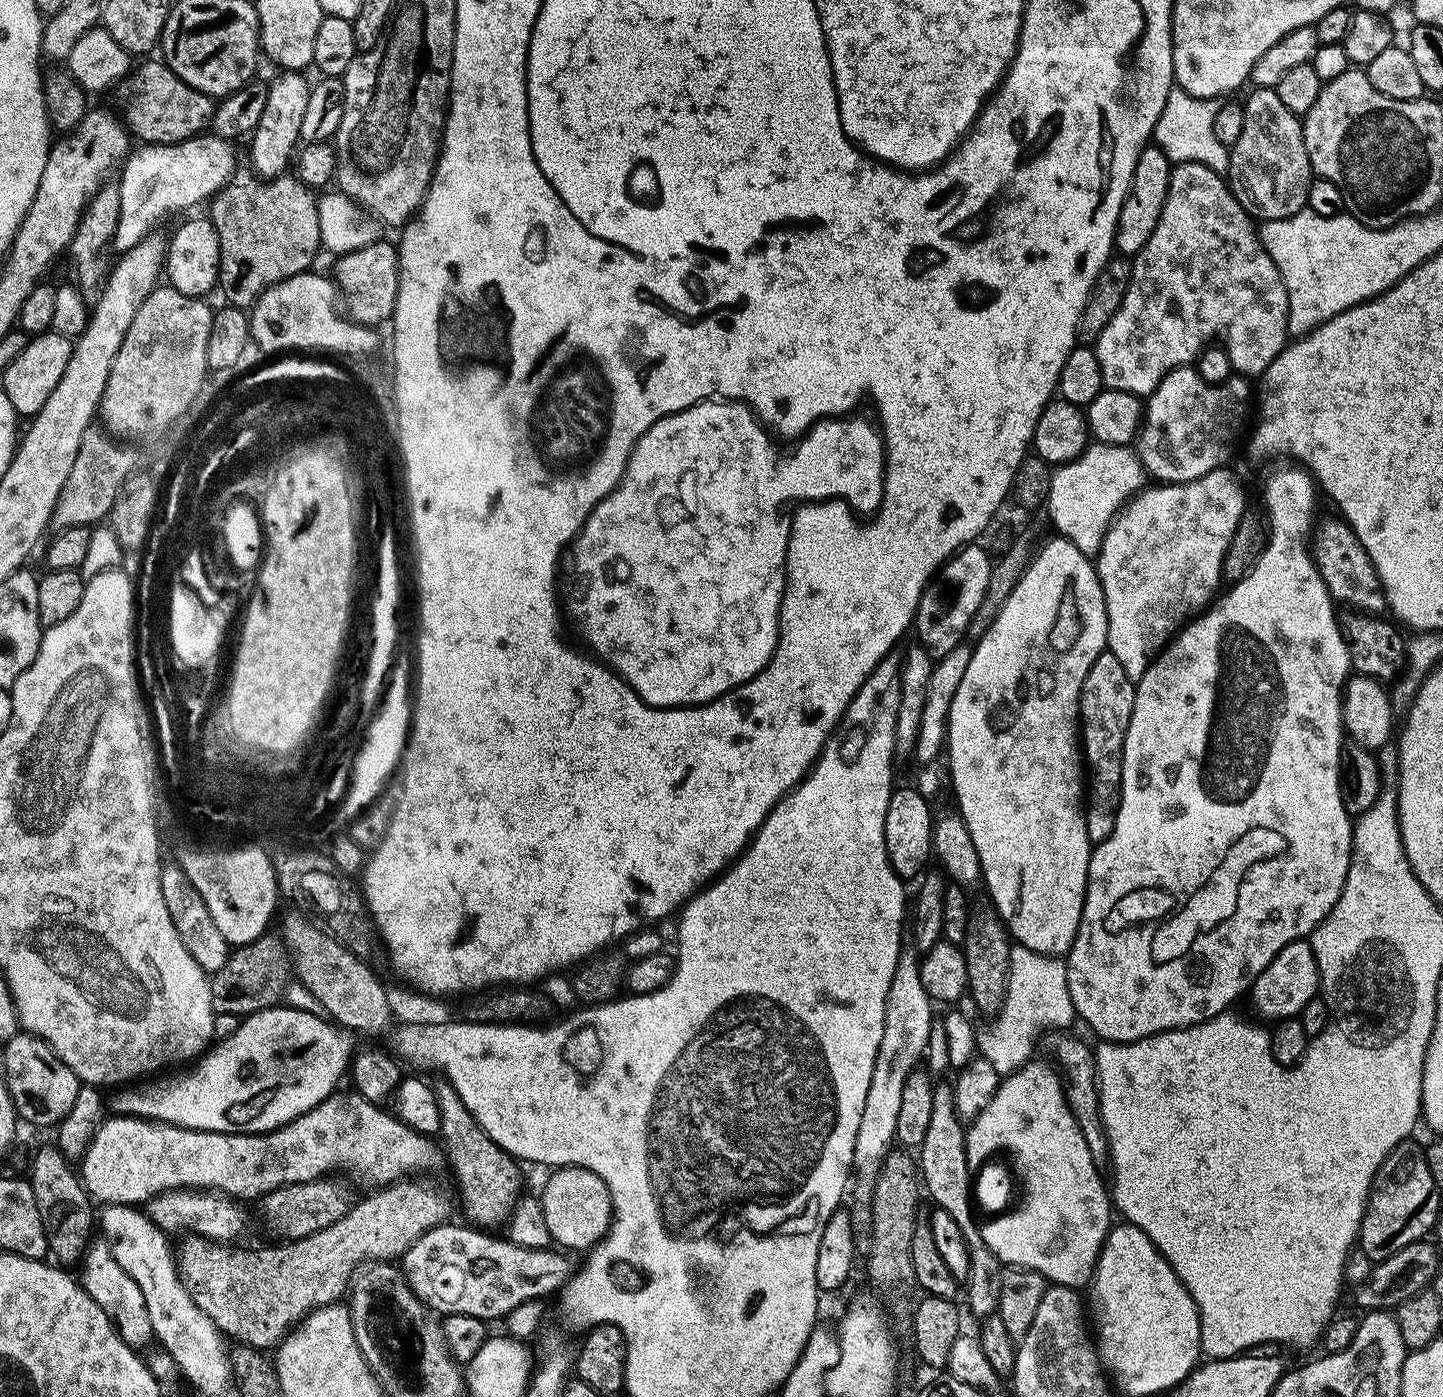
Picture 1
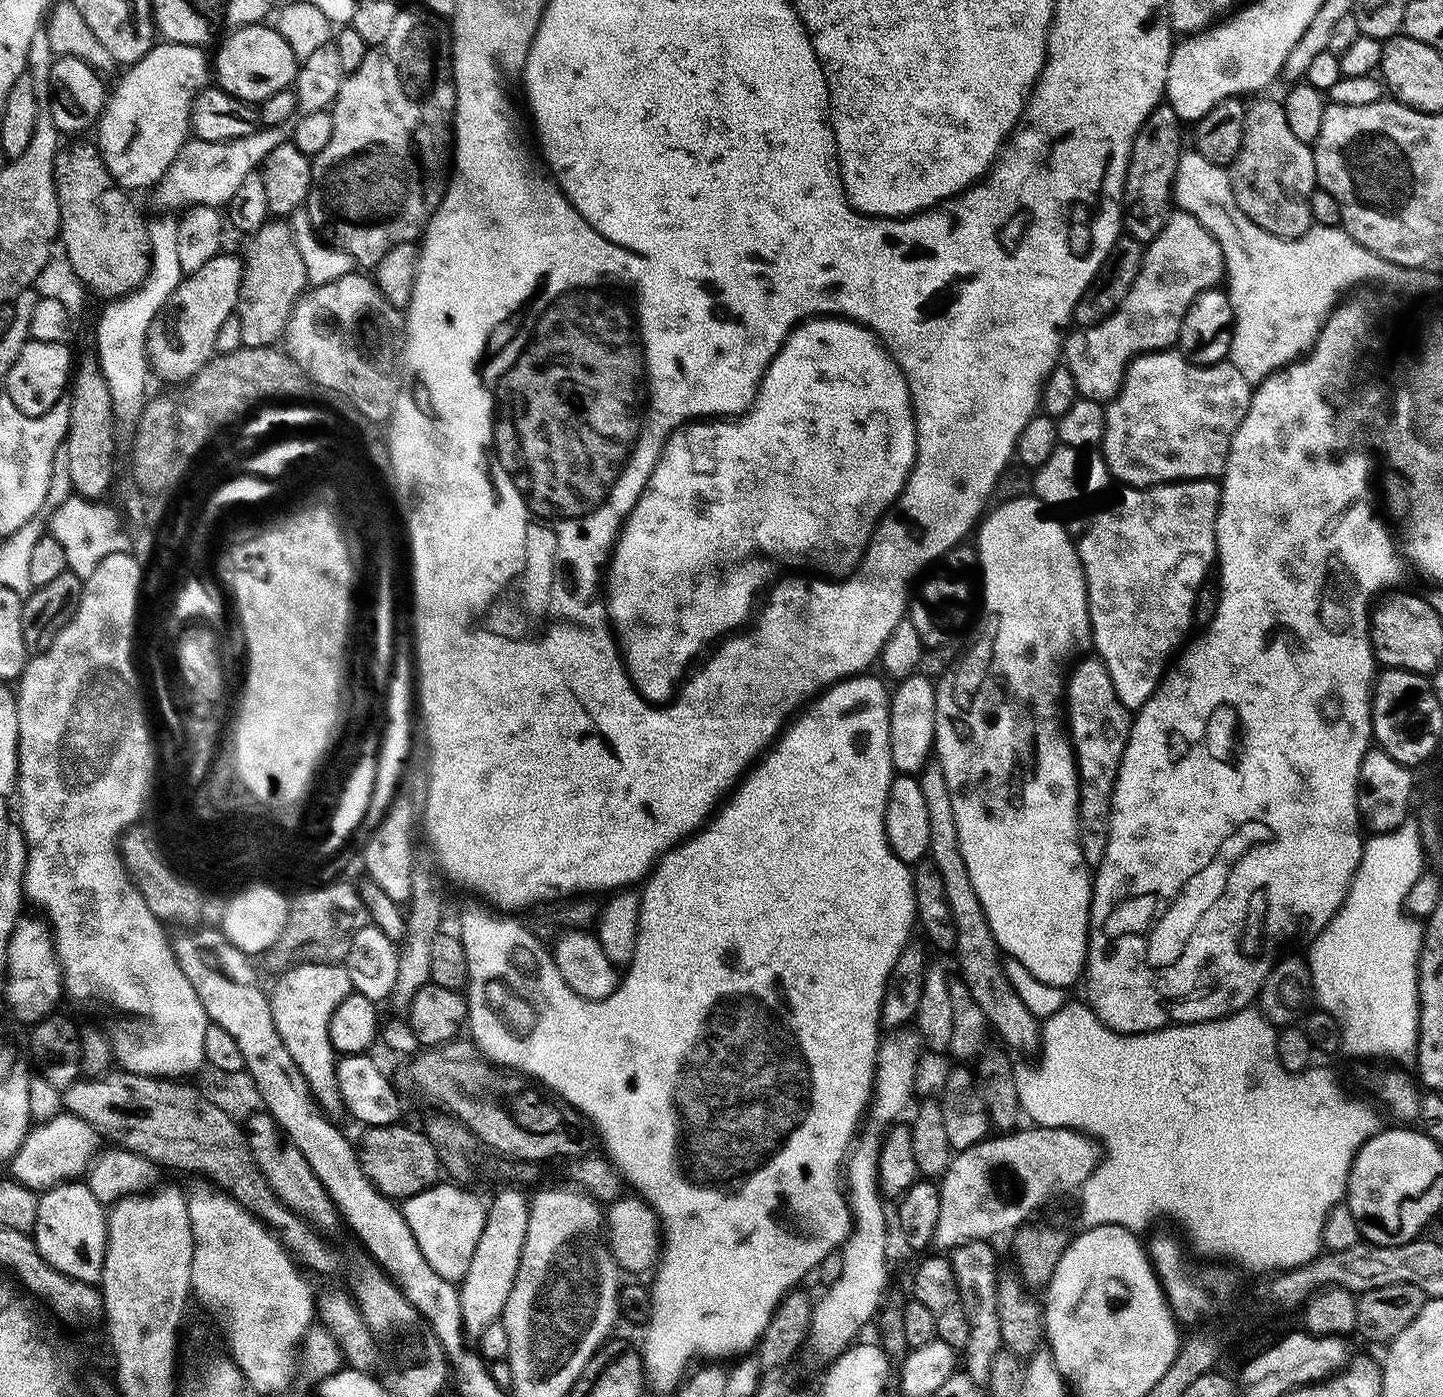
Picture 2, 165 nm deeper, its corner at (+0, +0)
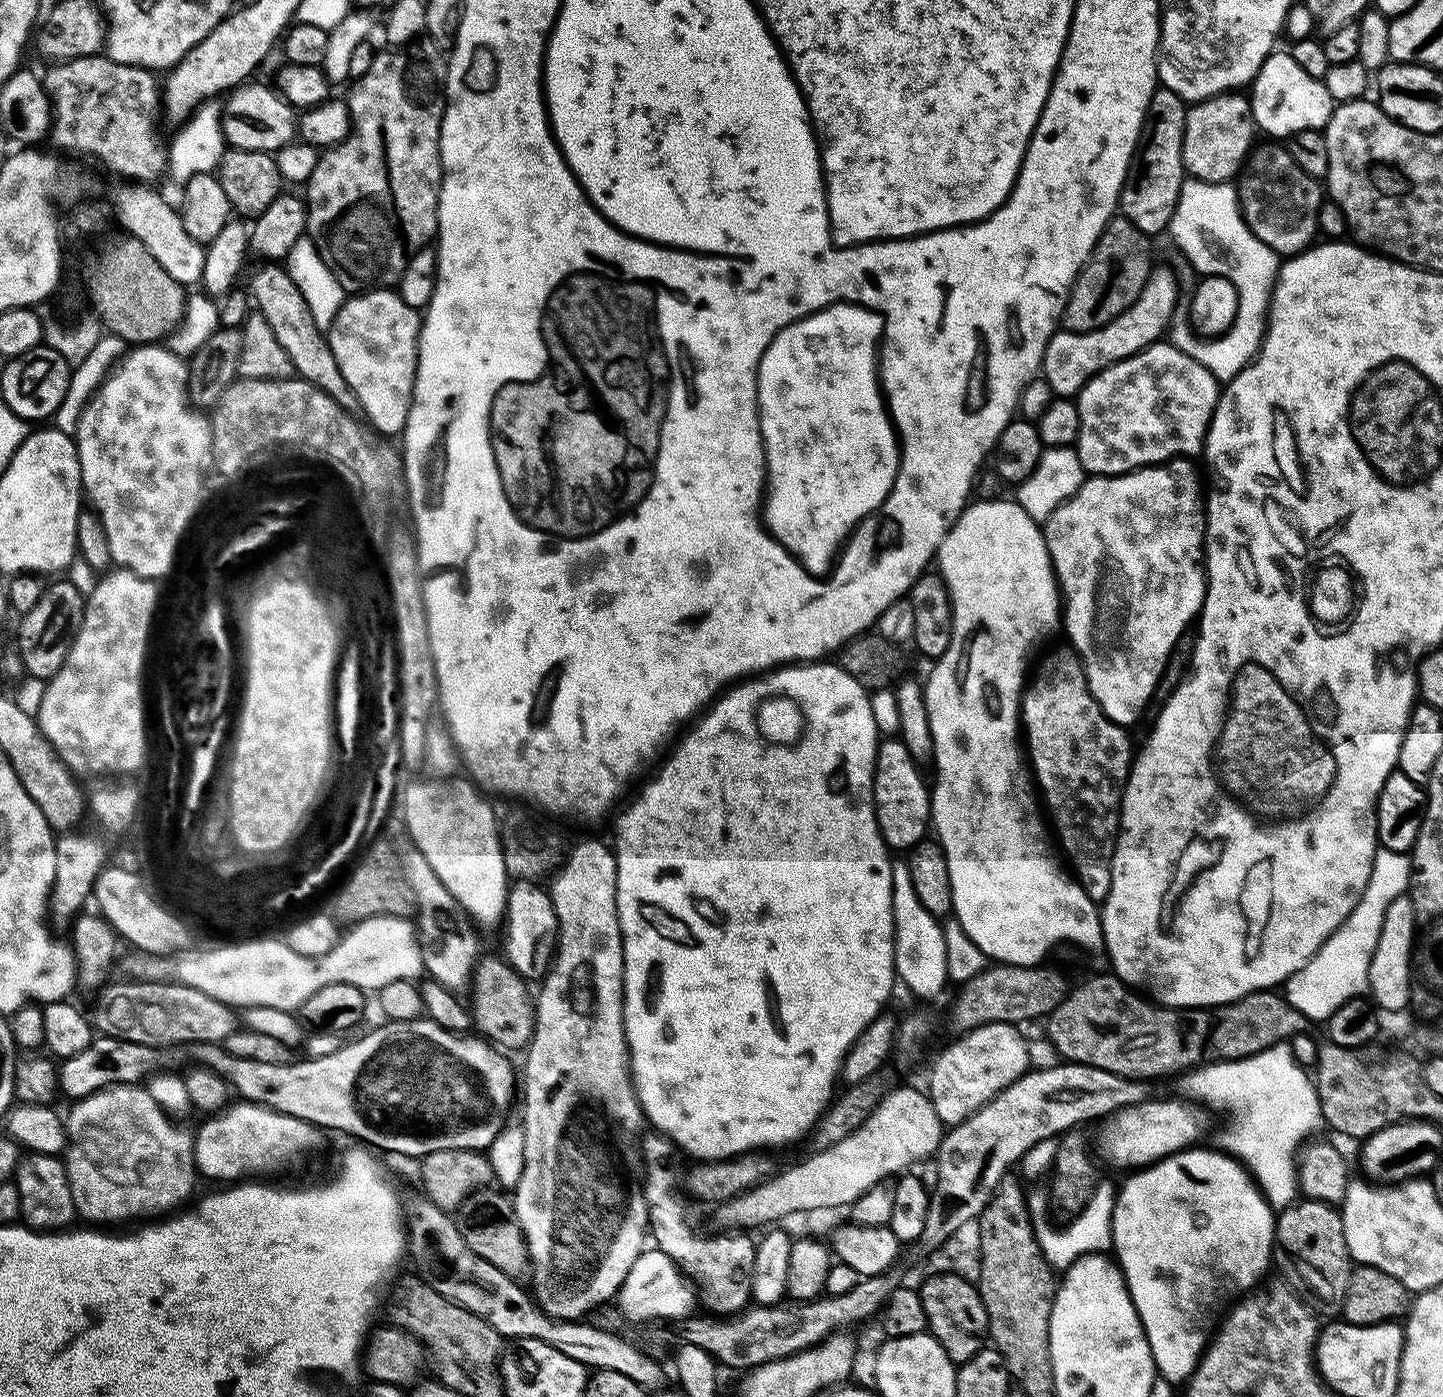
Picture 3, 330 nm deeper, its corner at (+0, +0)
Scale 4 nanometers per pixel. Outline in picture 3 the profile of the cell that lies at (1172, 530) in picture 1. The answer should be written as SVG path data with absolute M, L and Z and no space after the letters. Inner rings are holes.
M1177 458L1169 460L1166 464L1155 464L1152 468L1138 468L1134 472L1123 472L1120 476L1088 476L1081 488L1075 492L1066 502L1062 502L1062 506L1058 506L1058 510L1054 510L1054 514L1050 514L1050 518L1043 521L1042 527L1044 529L1044 541L1046 542L1046 550L1052 559L1052 569L1056 572L1056 583L1060 586L1060 594L1062 597L1062 632L1068 635L1067 643L1076 649L1076 653L1080 656L1080 661L1084 667L1086 674L1086 682L1090 686L1090 694L1094 694L1094 698L1098 702L1098 706L1102 706L1102 710L1106 714L1106 718L1110 718L1116 724L1123 724L1125 726L1132 726L1132 723L1139 718L1144 712L1144 707L1148 703L1153 703L1156 687L1160 681L1160 676L1164 672L1166 662L1170 658L1170 654L1174 650L1174 646L1178 642L1178 638L1183 632L1189 631L1188 624L1199 617L1204 607L1204 594L1208 591L1208 582L1206 579L1206 569L1204 567L1204 530L1206 527L1206 488L1202 483L1202 476L1196 473L1196 468L1191 459Z

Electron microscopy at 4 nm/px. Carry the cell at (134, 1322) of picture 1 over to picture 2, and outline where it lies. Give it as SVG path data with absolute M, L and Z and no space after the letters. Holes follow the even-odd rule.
M84 1182L56 1184L39 1193L38 1216L30 1233L42 1258L54 1270L71 1280L99 1285L104 1265L106 1239L106 1208Z

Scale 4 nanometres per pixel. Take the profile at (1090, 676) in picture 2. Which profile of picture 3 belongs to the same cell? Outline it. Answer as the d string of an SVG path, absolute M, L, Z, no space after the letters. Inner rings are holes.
M1063 647L1046 653L1044 661L1037 668L1035 665L1034 675L1027 681L1024 698L1020 701L1022 736L1026 741L1026 756L1030 761L1035 787L1046 808L1048 803L1048 808L1052 811L1051 827L1054 830L1068 830L1068 820L1074 822L1076 832L1070 832L1072 836L1062 838L1062 834L1054 834L1059 847L1068 851L1067 863L1071 875L1080 883L1082 890L1086 890L1088 897L1100 906L1110 894L1112 859L1116 849L1116 836L1120 832L1119 807L1120 801L1124 799L1128 771L1132 768L1134 747L1132 748L1132 740L1128 737L1129 729L1106 718L1094 694L1090 694L1090 686L1086 682L1084 667L1076 649Z

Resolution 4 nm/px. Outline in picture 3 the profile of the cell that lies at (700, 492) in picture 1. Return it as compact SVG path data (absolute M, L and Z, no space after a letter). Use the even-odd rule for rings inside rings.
M840 301L836 304L826 306L822 310L818 310L809 316L803 316L798 322L791 323L775 335L771 340L770 346L763 352L763 356L759 362L759 370L756 375L756 407L760 409L760 436L764 440L764 467L766 469L766 489L768 493L763 493L762 496L762 519L765 528L768 529L768 535L773 536L777 542L783 546L790 553L794 559L802 565L808 573L817 578L824 578L831 573L847 539L852 535L852 531L858 527L862 521L868 517L871 512L876 511L877 508L882 506L882 502L892 492L892 487L896 481L896 475L900 469L900 437L896 435L896 425L892 423L892 418L888 410L888 405L884 399L884 393L880 386L880 370L879 370L879 343L883 339L884 334L884 317L863 305L853 304L852 301Z

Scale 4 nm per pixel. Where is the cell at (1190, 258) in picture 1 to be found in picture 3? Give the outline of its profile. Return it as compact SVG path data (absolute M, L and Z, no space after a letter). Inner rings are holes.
M1153 267L1146 286L1142 286L1142 294L1114 322L1102 326L1093 332L1069 332L1057 330L1052 333L1050 342L1046 346L1042 375L1046 382L1050 382L1053 397L1072 398L1077 392L1090 382L1102 370L1122 362L1126 358L1136 356L1144 348L1157 343L1160 336L1169 331L1173 323L1172 315L1176 312L1176 299L1180 292L1176 289L1176 276L1168 268Z

